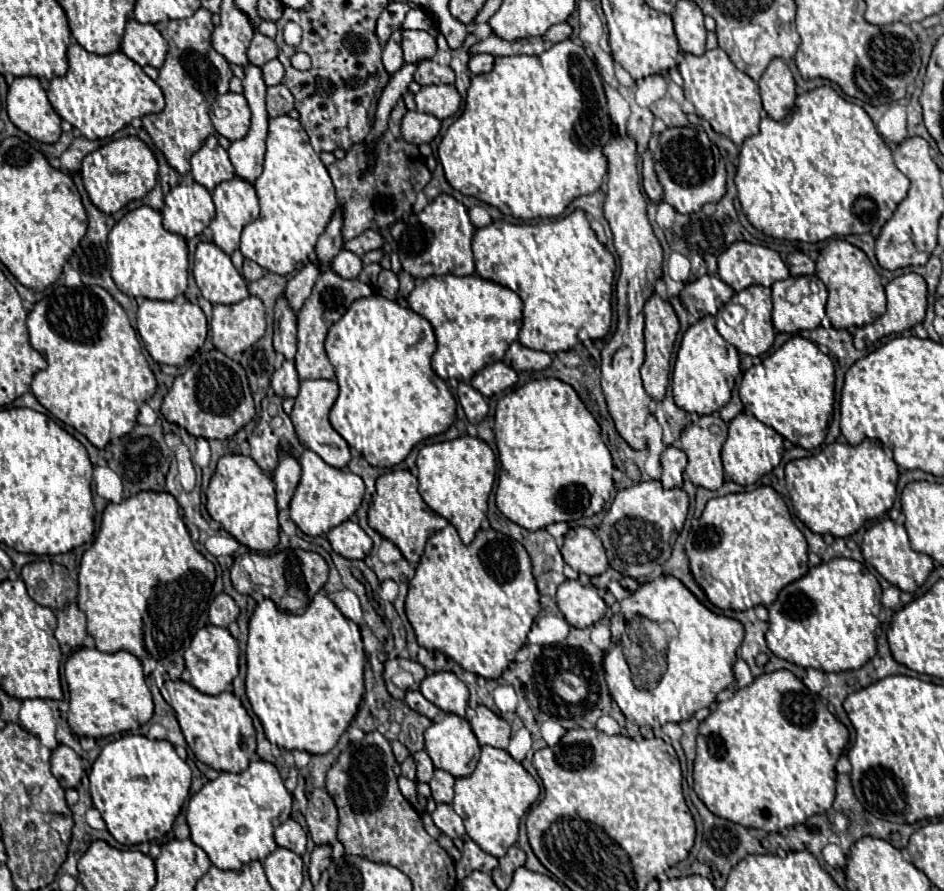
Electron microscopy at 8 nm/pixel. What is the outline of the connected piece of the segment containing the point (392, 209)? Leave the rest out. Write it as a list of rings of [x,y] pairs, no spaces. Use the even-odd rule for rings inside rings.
[[[399,100],[391,112],[389,130],[385,132],[383,140],[375,146],[377,154],[375,158],[363,154],[363,144],[357,144],[347,152],[343,160],[337,160],[335,164],[327,166],[329,176],[337,190],[337,198],[345,208],[345,224],[343,224],[345,240],[357,238],[365,230],[381,230],[401,220],[403,212],[411,210],[417,192],[423,190],[425,184],[431,180],[431,172],[425,168],[425,158],[421,156],[419,148],[415,144],[405,142],[401,136],[399,124],[405,112],[407,108],[403,100]],[[367,168],[369,174],[363,176],[363,170]]]

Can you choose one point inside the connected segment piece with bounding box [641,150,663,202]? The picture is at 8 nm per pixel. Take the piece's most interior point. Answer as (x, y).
(650, 183)

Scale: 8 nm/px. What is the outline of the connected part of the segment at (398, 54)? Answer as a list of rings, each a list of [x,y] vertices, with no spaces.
[[[395,30],[383,48],[383,66],[387,74],[393,76],[403,64],[405,60],[403,60],[403,50],[401,50],[401,30]]]

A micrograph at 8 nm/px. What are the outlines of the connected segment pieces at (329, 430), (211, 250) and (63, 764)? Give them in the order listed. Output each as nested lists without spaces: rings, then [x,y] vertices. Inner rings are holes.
[[[303,380],[301,390],[295,398],[295,406],[293,406],[293,412],[291,412],[291,422],[295,426],[295,434],[301,442],[301,446],[319,454],[329,466],[345,468],[351,460],[349,444],[329,424],[329,410],[333,406],[335,398],[337,398],[337,392],[339,392],[339,388],[337,388],[335,380]]]
[[[213,242],[197,244],[193,276],[211,304],[235,304],[249,296],[245,278],[233,266],[231,256]]]
[[[57,746],[51,752],[51,772],[63,788],[77,788],[83,776],[83,760],[69,746]]]

